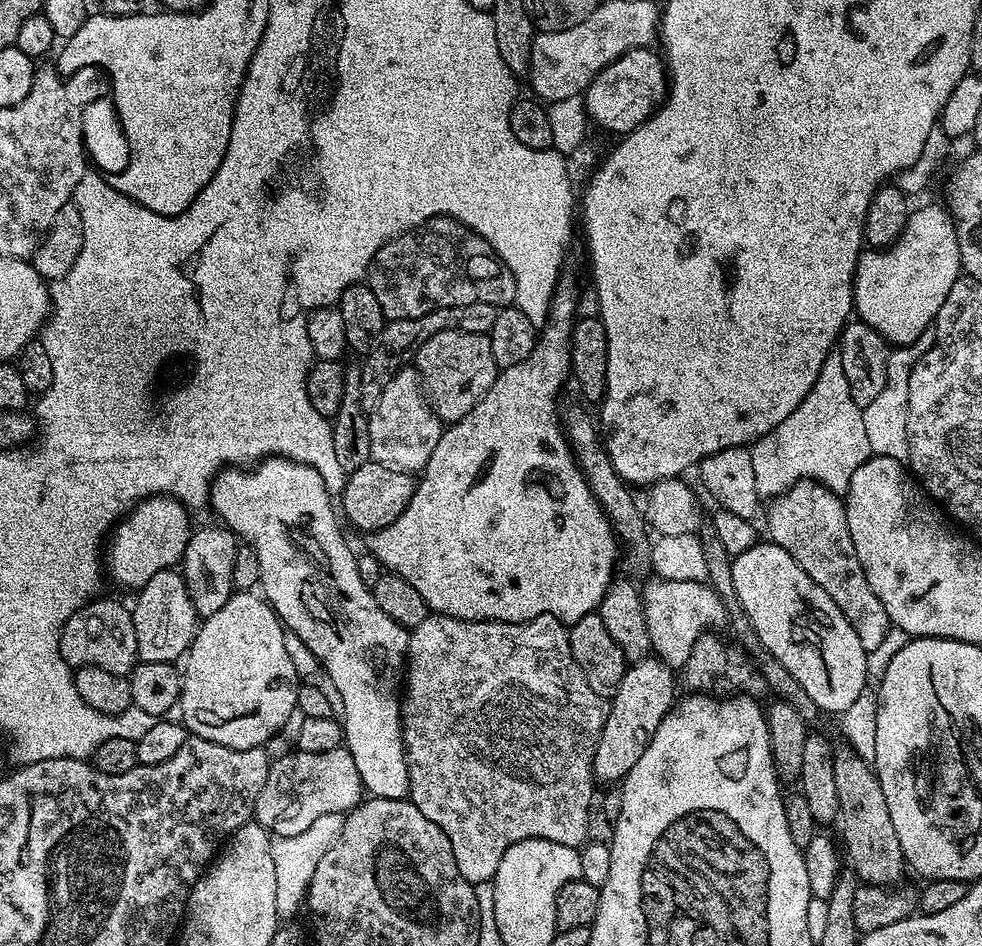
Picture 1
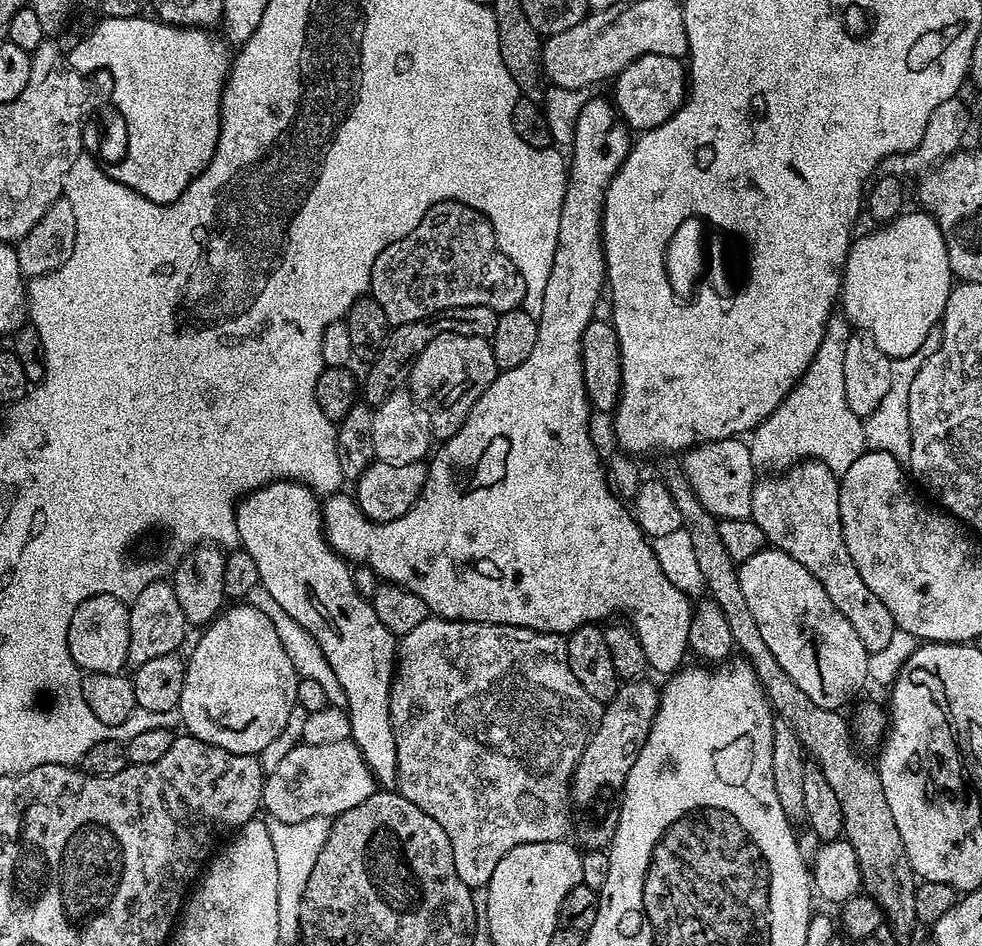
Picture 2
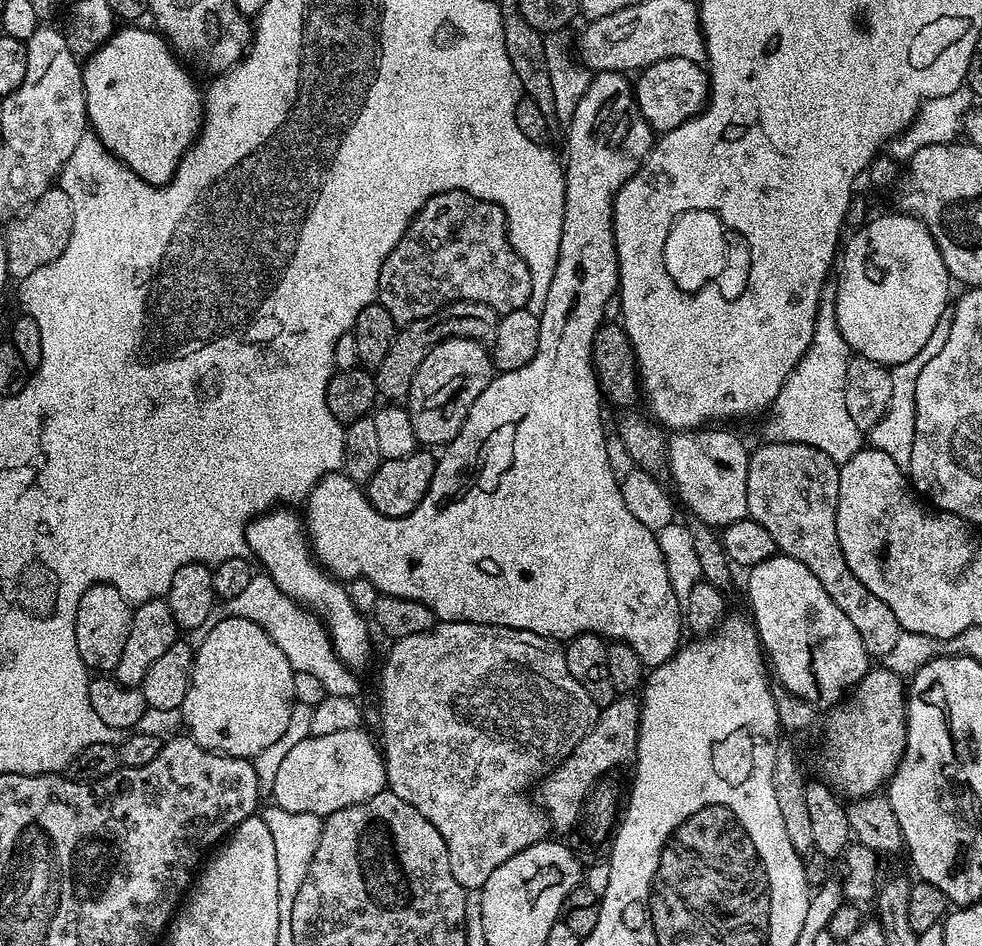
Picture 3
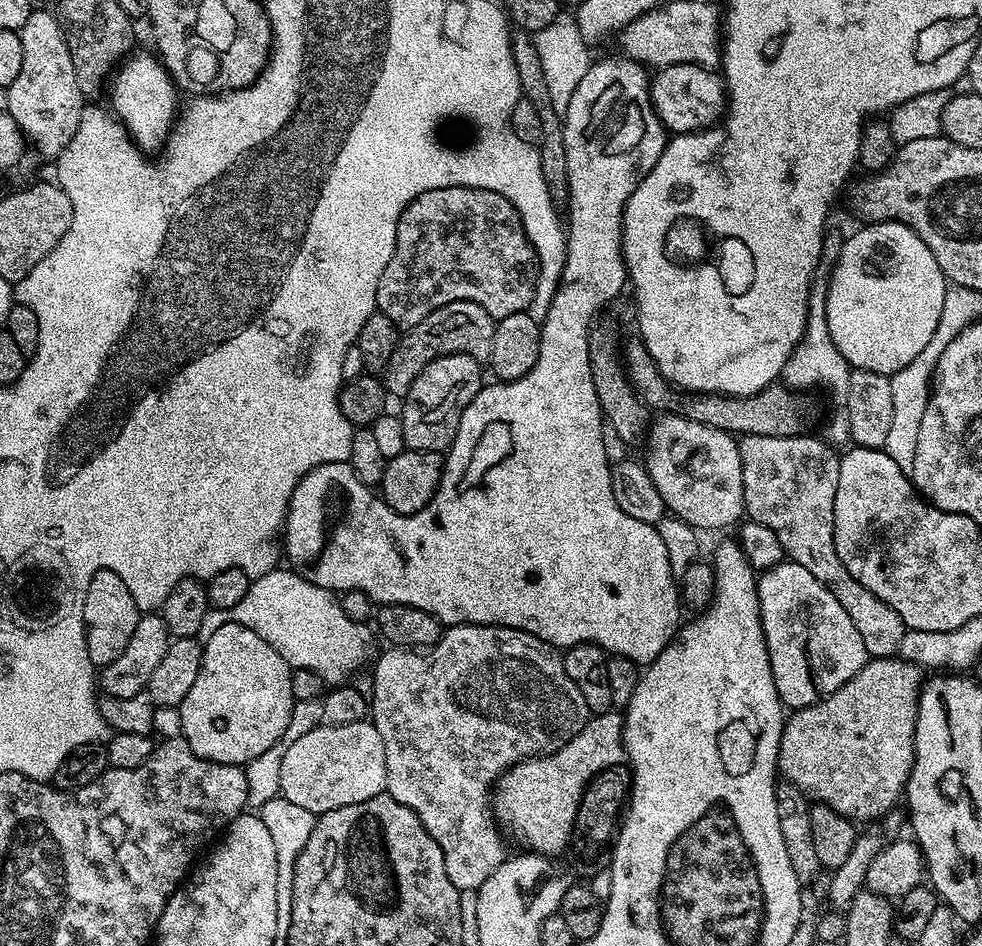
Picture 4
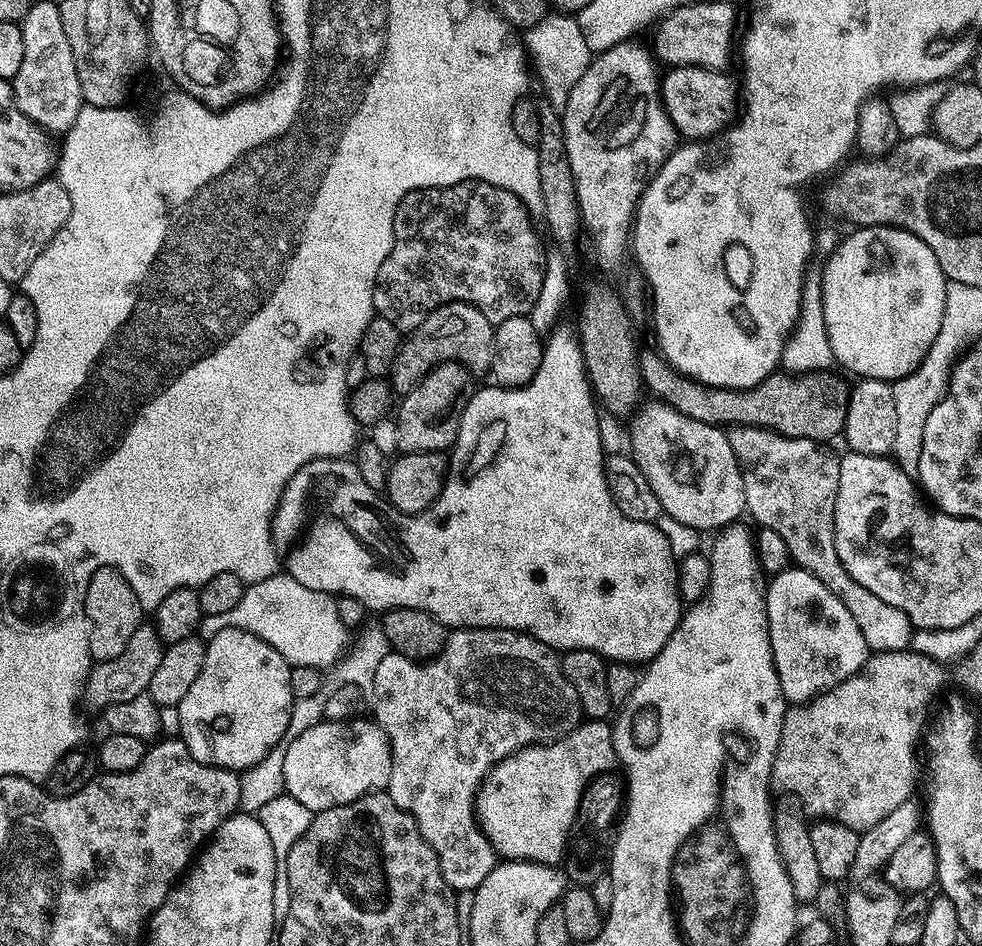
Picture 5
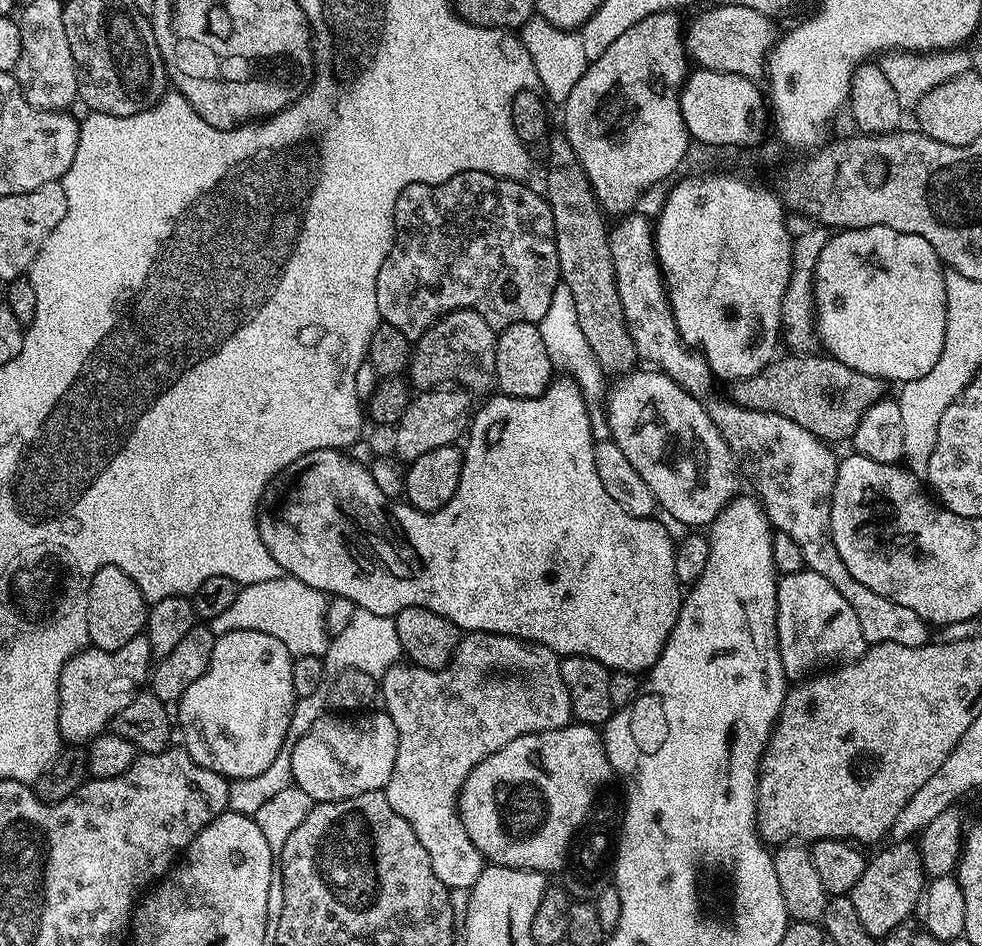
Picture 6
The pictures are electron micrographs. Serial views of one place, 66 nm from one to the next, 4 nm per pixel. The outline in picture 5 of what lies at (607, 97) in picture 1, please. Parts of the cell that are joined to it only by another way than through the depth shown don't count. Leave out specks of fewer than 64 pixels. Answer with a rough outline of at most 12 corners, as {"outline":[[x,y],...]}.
{"outline":[[672,66],[660,99],[685,141],[738,116],[738,88],[720,70]]}

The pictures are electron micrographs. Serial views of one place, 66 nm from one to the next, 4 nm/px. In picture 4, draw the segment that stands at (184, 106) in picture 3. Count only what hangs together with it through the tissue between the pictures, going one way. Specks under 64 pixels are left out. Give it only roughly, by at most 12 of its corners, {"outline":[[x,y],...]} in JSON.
{"outline":[[151,51],[115,69],[112,105],[145,154],[163,149],[178,89]]}

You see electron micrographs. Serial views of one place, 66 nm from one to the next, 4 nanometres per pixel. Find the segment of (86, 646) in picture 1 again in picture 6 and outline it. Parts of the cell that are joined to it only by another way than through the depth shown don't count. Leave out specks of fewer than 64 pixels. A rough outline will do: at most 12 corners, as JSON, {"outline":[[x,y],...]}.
{"outline":[[113,564],[88,584],[91,647],[118,650],[145,631],[149,601]]}

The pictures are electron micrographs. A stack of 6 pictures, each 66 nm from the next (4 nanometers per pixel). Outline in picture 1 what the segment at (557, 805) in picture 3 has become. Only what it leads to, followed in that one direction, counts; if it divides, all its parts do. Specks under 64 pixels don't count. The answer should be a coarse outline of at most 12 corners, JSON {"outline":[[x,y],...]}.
{"outline":[[659,658],[629,664],[594,750],[623,781],[678,699]]}

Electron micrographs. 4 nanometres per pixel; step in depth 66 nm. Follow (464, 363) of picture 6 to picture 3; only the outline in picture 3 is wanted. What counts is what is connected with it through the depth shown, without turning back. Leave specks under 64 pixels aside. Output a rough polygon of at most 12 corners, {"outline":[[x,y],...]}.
{"outline":[[457,300],[397,331],[375,365],[376,391],[400,402],[430,348],[490,342],[498,314]]}

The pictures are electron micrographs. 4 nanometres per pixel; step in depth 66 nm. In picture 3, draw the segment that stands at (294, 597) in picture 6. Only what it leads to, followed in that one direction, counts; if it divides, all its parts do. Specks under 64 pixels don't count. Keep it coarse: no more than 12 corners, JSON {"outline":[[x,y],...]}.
{"outline":[[254,574],[213,604],[187,643],[200,648],[228,616],[250,618],[315,674],[329,696],[357,695],[357,673],[336,657],[319,616]]}

